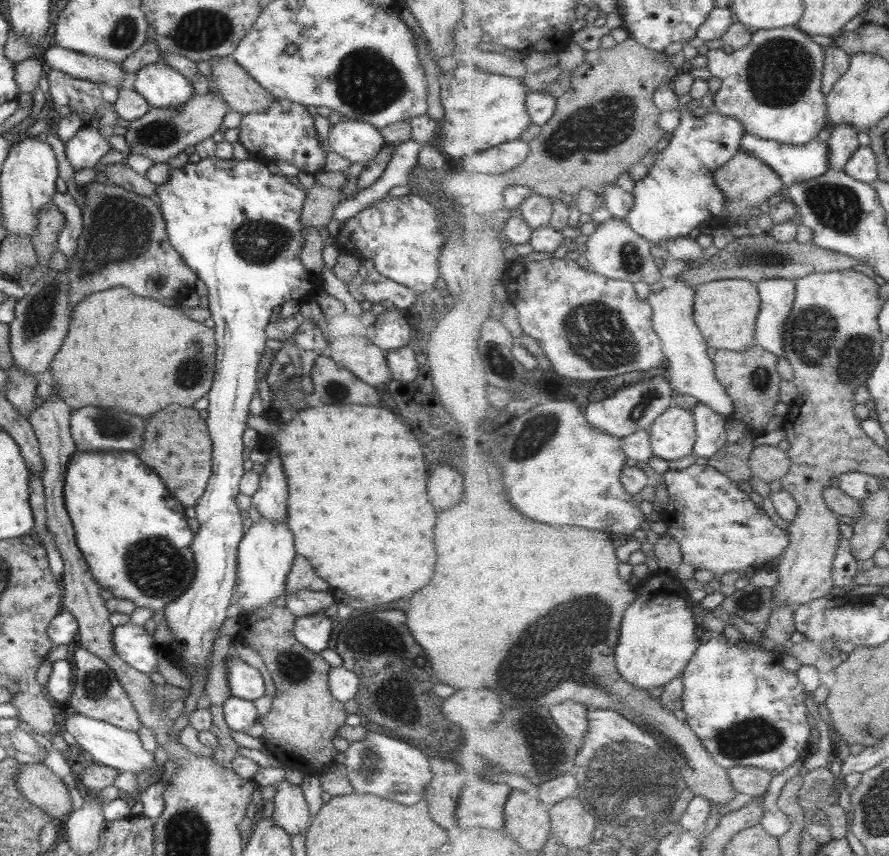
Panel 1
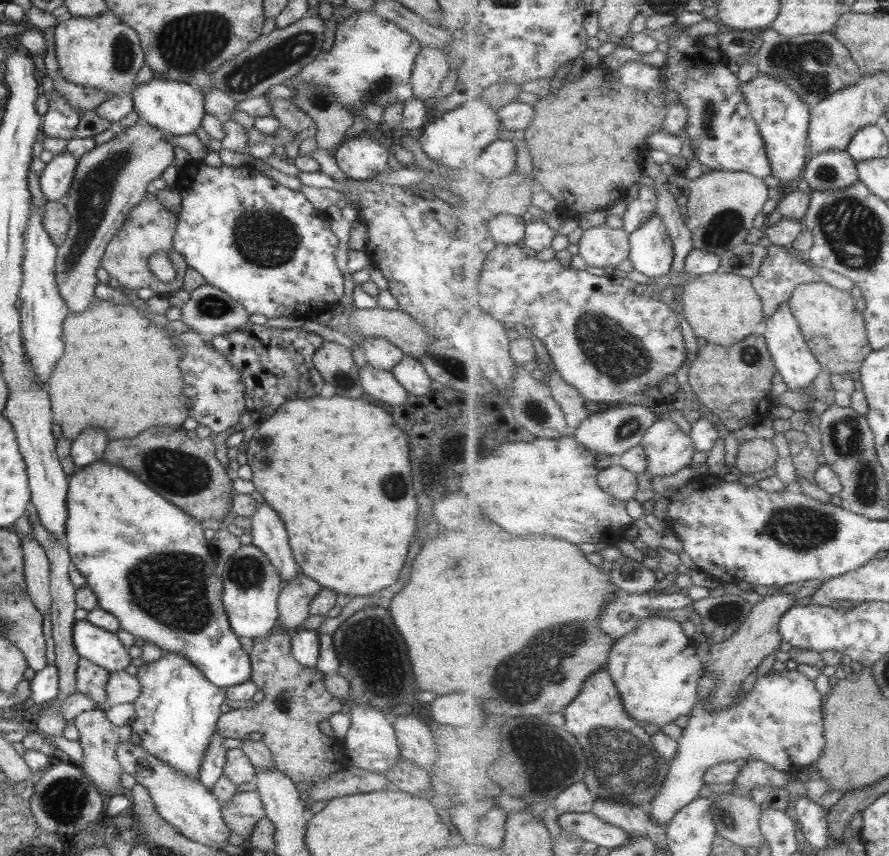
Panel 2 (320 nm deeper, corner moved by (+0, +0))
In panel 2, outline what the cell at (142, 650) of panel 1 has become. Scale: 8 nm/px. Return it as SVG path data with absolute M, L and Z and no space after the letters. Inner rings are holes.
M85 619L74 620L72 643L81 659L88 660L107 672L123 671L129 665L127 649L115 633L97 628Z

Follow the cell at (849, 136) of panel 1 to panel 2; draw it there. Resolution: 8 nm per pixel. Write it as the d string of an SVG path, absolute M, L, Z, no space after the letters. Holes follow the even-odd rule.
M845 150L812 154L802 179L815 190L841 190L860 180L856 160Z

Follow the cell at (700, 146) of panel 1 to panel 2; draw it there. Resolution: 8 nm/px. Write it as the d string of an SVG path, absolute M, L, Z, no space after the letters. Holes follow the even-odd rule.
M653 214L639 230L630 234L630 245L629 260L634 270L651 280L671 274L674 263L673 241L659 214Z

